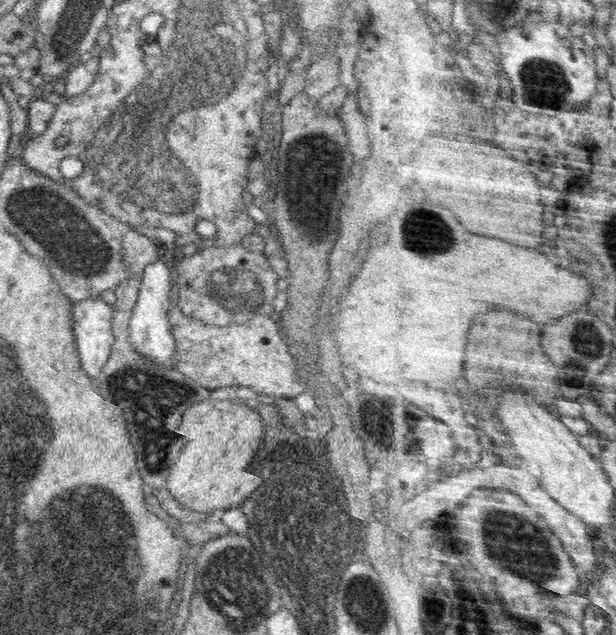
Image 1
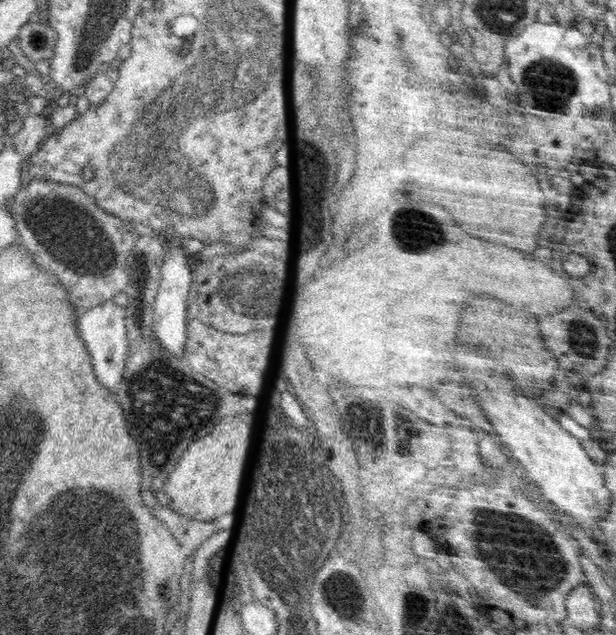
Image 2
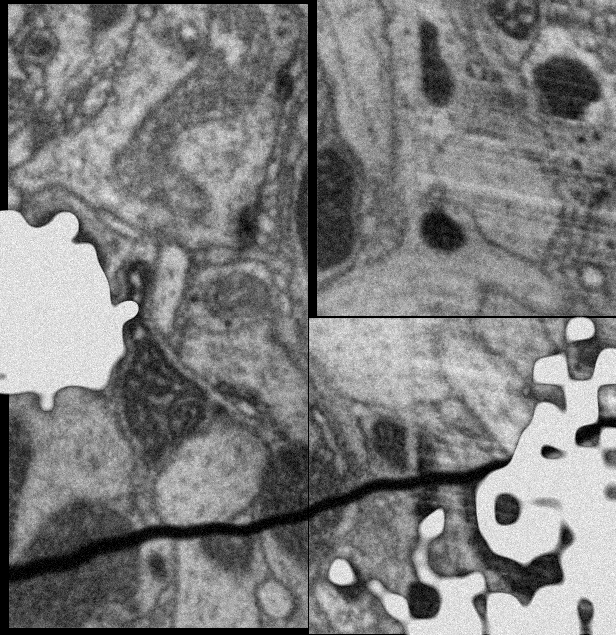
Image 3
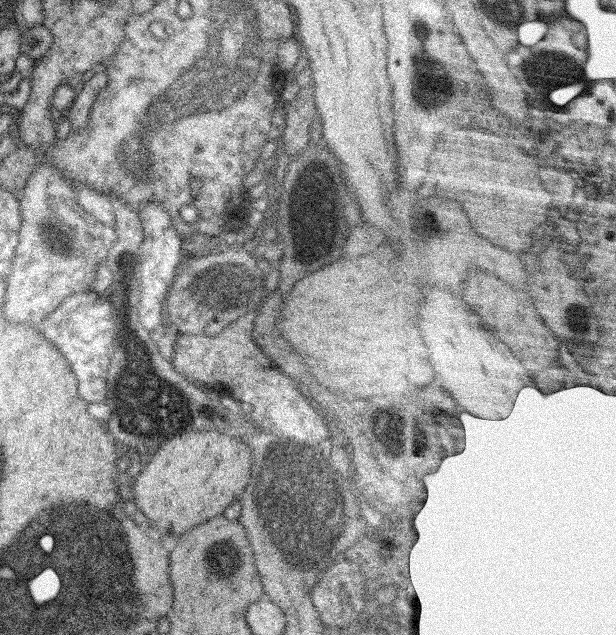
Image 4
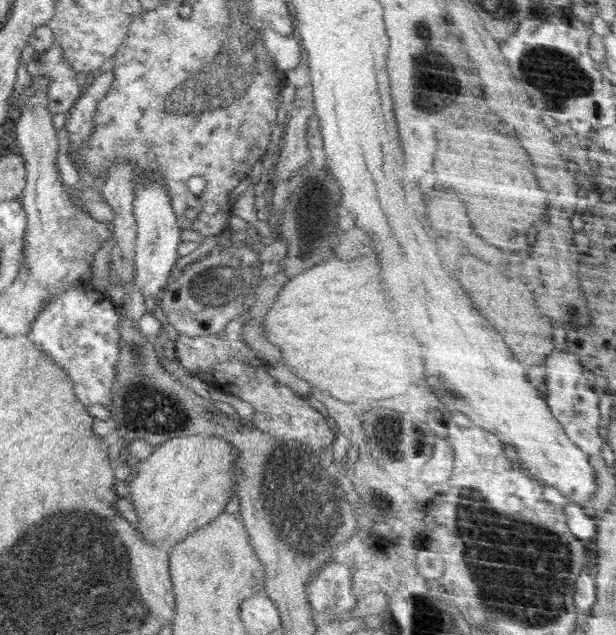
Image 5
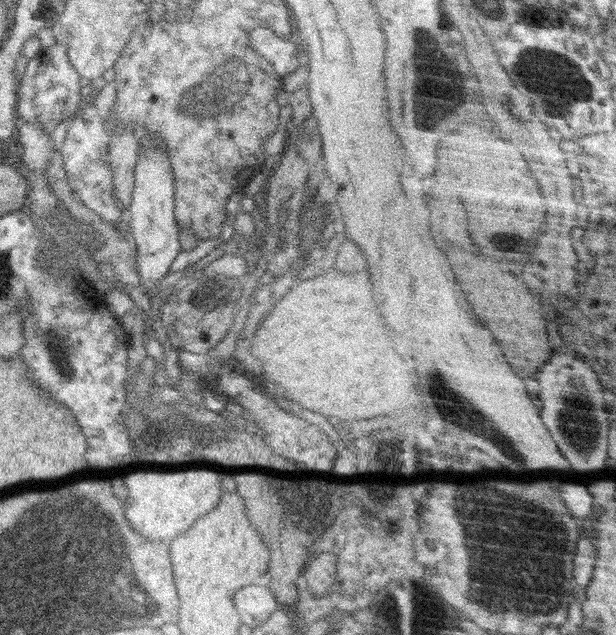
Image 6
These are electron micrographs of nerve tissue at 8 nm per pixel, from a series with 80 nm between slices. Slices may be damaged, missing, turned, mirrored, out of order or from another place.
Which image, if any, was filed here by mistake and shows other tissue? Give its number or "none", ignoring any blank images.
none

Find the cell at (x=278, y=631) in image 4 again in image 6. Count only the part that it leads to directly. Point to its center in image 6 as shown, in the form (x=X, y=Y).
(x=255, y=604)

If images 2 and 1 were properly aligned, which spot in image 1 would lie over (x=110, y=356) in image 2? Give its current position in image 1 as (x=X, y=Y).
(x=88, y=350)

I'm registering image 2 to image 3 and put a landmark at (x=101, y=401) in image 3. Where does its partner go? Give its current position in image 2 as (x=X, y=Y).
(x=104, y=404)

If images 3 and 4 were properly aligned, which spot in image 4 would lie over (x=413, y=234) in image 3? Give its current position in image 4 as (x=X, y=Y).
(x=403, y=230)

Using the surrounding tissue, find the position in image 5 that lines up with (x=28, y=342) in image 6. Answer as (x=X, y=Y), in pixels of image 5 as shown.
(x=28, y=331)

